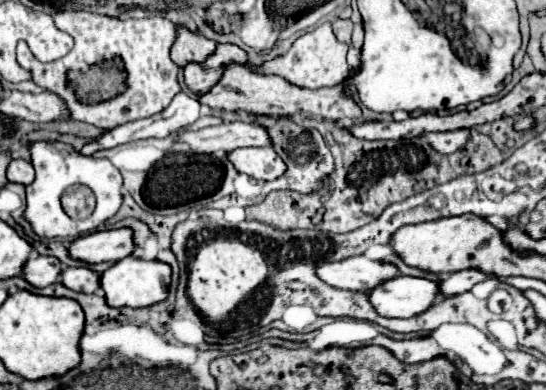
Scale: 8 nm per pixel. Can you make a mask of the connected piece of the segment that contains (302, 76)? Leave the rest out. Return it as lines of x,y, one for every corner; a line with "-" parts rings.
330,22
320,24
318,28
314,28
312,32
302,34
300,38
296,38
296,42
290,46
290,50
282,56
276,56
272,60
266,60
260,66
252,64
254,72
260,74
276,74
286,78
290,84
294,86
302,86
302,88
318,88
318,86
334,86
340,84
348,78
348,66
346,66
346,52
348,52
348,44
342,44
334,38

